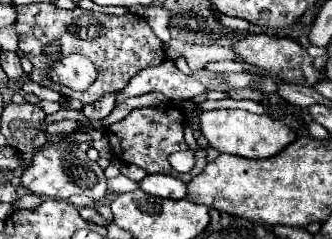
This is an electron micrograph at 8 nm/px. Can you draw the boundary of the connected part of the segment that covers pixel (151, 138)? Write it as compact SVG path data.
M163 102L159 106L149 106L149 108L135 108L131 110L121 122L115 122L111 126L107 126L107 138L113 150L113 156L127 162L127 164L135 164L141 166L147 174L169 174L175 176L179 180L183 180L185 184L195 178L207 164L207 152L199 150L197 152L197 160L195 160L195 168L187 174L179 174L171 168L167 156L177 152L177 150L189 150L189 146L185 144L183 138L183 130L185 130L185 112L175 104L175 102Z

